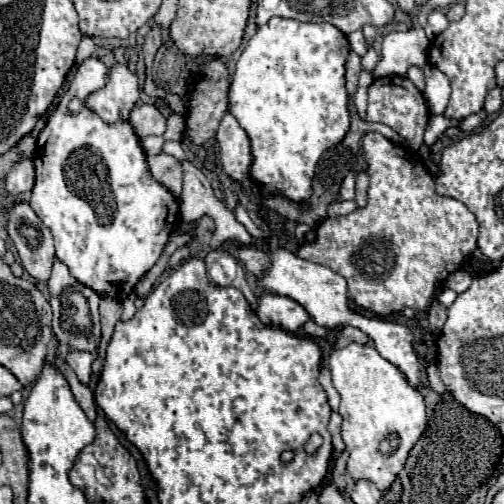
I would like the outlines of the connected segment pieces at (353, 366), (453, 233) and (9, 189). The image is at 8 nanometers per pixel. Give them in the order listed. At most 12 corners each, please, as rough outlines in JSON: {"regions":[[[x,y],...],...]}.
{"regions":[[[370,343],[334,349],[346,471],[388,491],[424,395]],[[362,149],[366,207],[296,255],[362,309],[426,311],[478,221],[416,151]],[[32,159],[18,161],[4,179],[6,193],[18,197],[34,187]]]}

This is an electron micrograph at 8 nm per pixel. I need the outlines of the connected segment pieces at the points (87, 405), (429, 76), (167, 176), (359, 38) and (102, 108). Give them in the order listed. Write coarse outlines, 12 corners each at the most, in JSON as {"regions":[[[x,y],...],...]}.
{"regions":[[[66,363],[60,365],[78,405],[96,421],[94,395]],[[426,63],[424,97],[430,113],[442,115],[450,99],[450,81]],[[166,153],[148,155],[152,177],[178,199],[182,167]],[[362,30],[347,36],[350,50],[363,57],[369,49]],[[110,69],[106,87],[86,105],[106,123],[128,121],[138,99],[136,75]]]}

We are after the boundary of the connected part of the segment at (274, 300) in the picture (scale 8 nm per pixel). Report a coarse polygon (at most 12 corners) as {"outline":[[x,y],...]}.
{"outline":[[264,293],[256,315],[262,323],[298,331],[312,319],[294,299]]}

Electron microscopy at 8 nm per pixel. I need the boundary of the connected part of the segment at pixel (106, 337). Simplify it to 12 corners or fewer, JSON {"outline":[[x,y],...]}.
{"outline":[[102,299],[102,341],[92,365],[94,373],[102,371],[106,345],[114,325],[122,315],[122,301]]}

